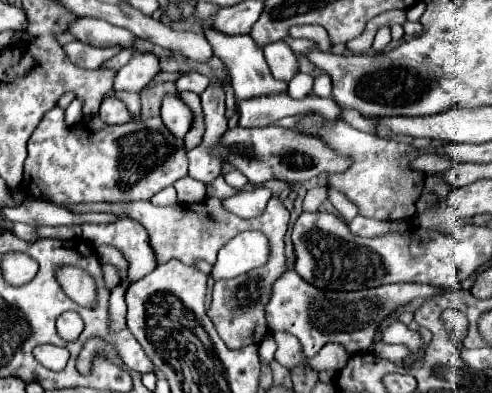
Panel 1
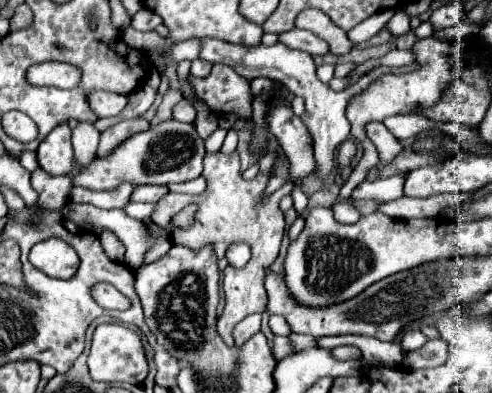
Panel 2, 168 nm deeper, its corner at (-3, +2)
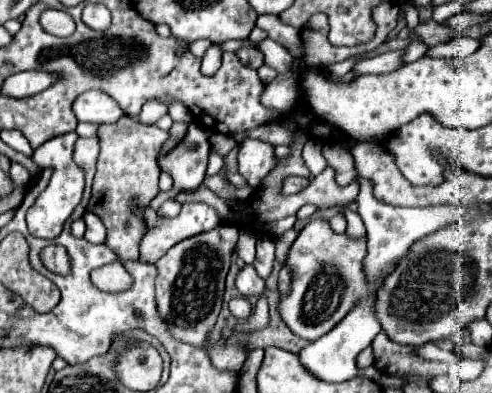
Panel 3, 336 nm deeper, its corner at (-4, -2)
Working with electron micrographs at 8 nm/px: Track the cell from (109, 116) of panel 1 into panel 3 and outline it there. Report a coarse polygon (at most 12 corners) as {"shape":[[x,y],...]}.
{"shape":[[100,90],[72,104],[78,122],[116,122],[120,106]]}

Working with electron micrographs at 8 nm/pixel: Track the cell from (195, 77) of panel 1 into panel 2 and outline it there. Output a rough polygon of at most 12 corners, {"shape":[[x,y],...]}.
{"shape":[[197,58],[191,64],[195,78],[207,78],[211,64]]}

